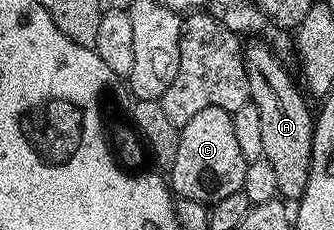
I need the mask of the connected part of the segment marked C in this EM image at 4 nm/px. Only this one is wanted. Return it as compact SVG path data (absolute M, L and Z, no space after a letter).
M217 106L200 110L187 124L182 125L177 146L177 158L169 170L169 187L176 197L193 198L208 206L228 194L243 191L248 161L241 154L237 133L233 130L232 113Z

